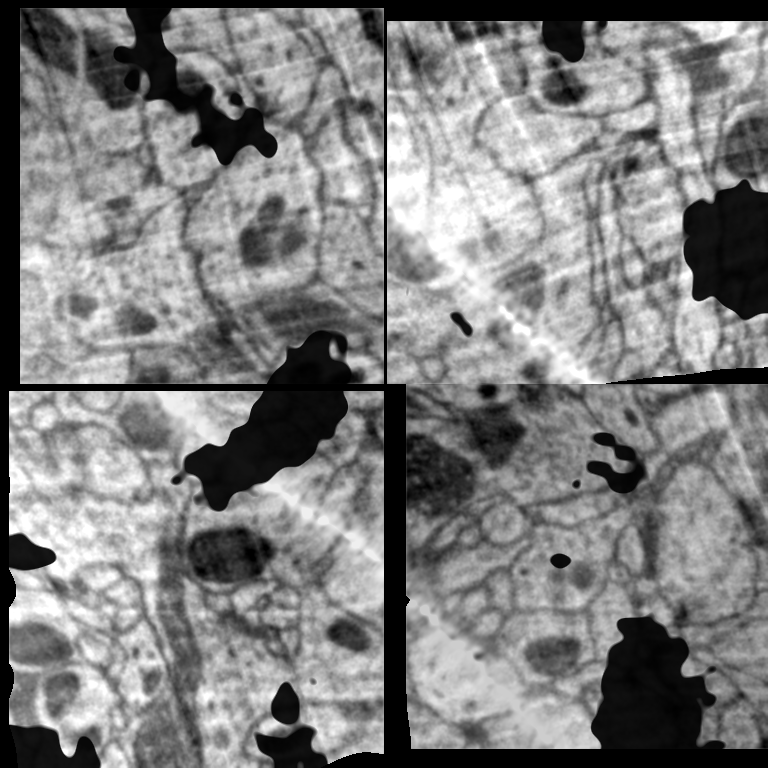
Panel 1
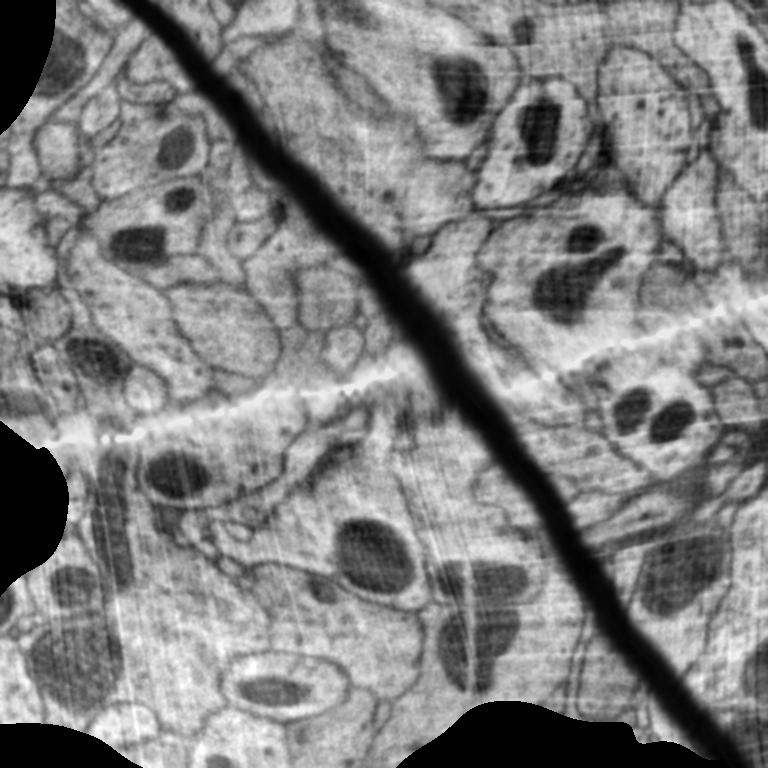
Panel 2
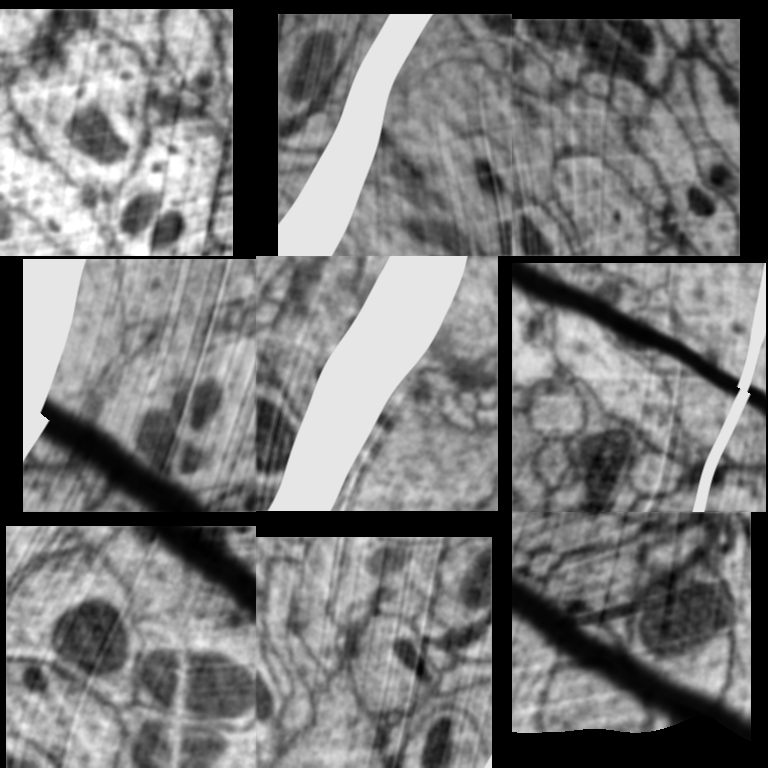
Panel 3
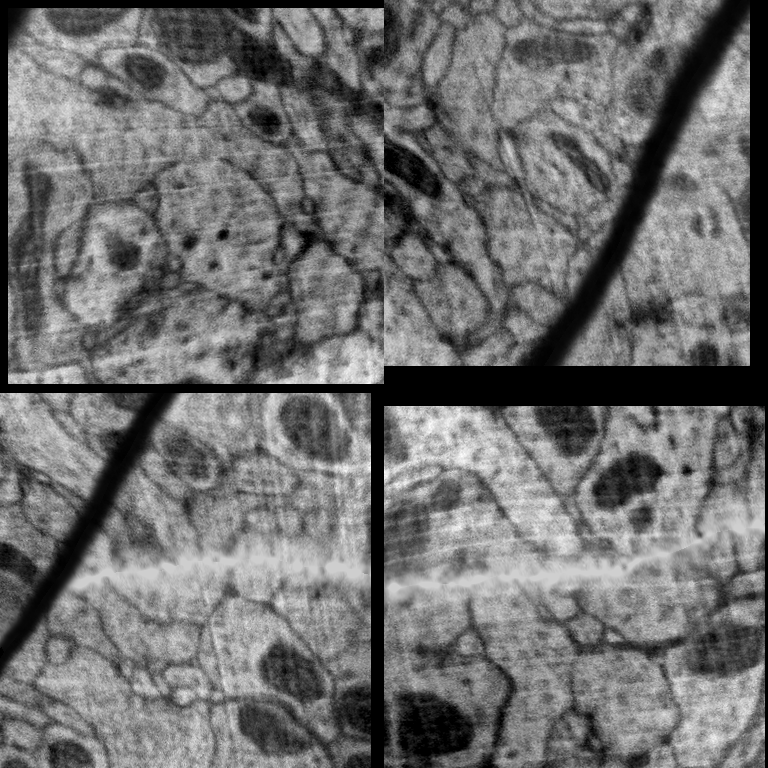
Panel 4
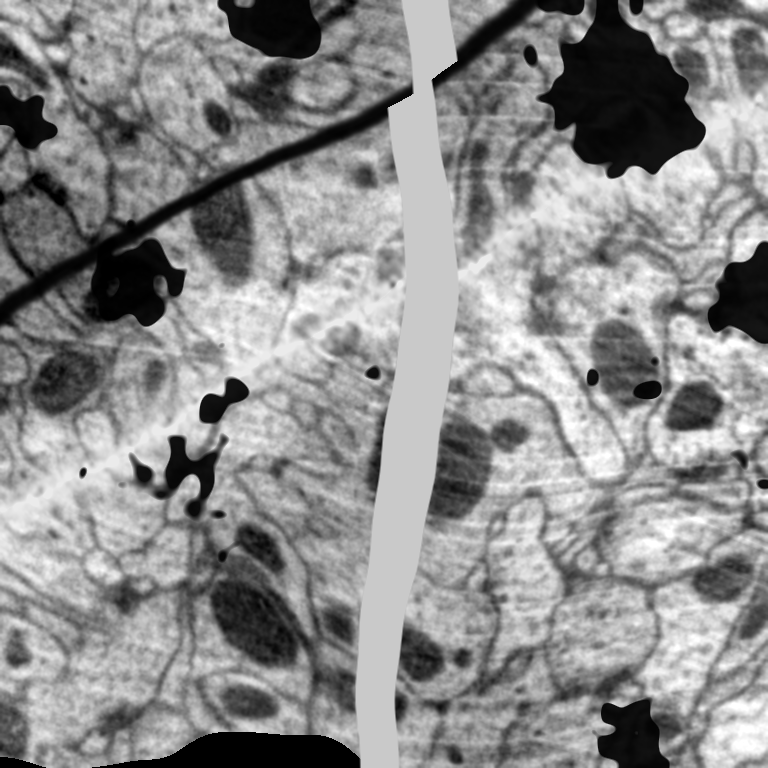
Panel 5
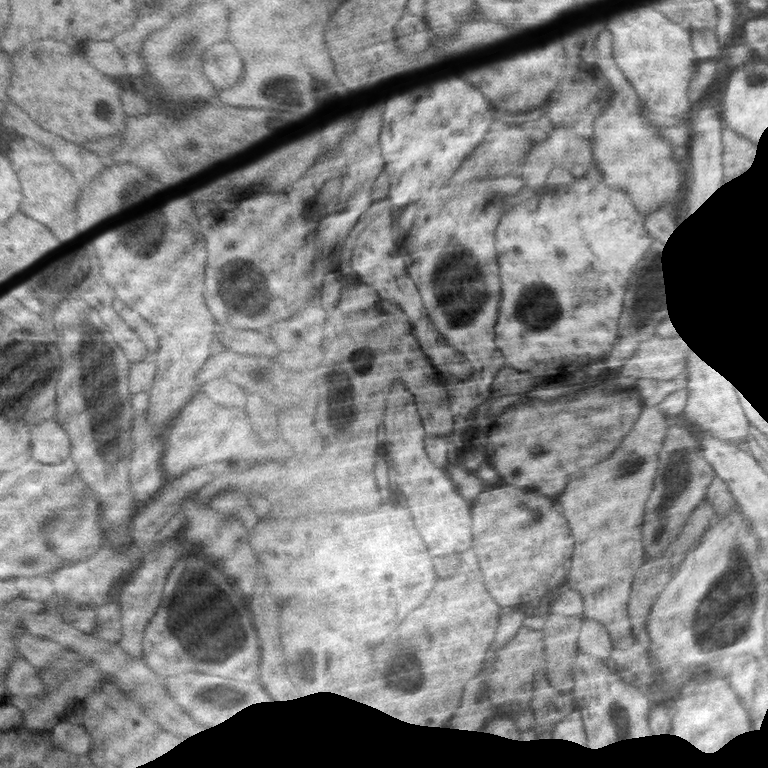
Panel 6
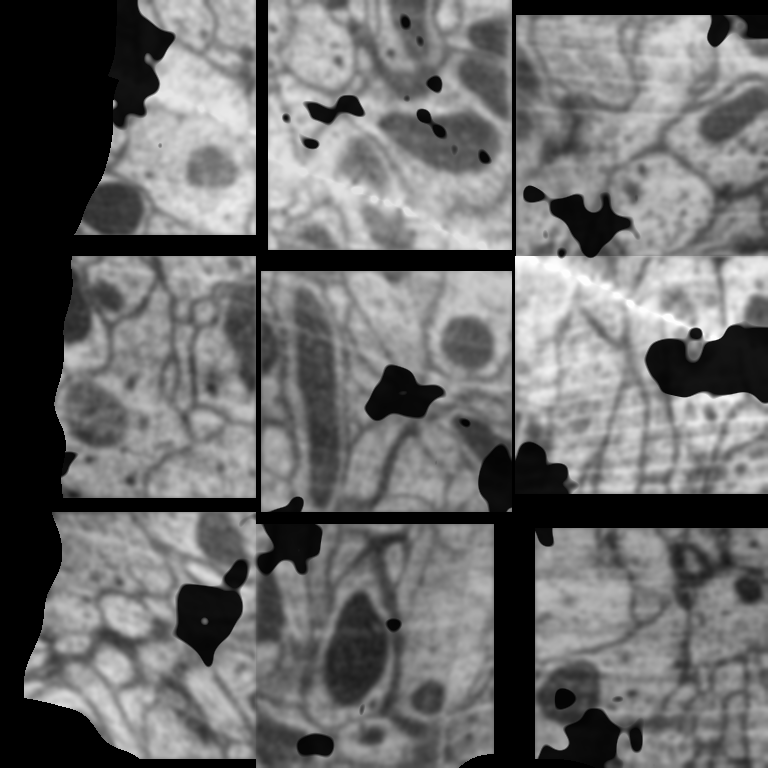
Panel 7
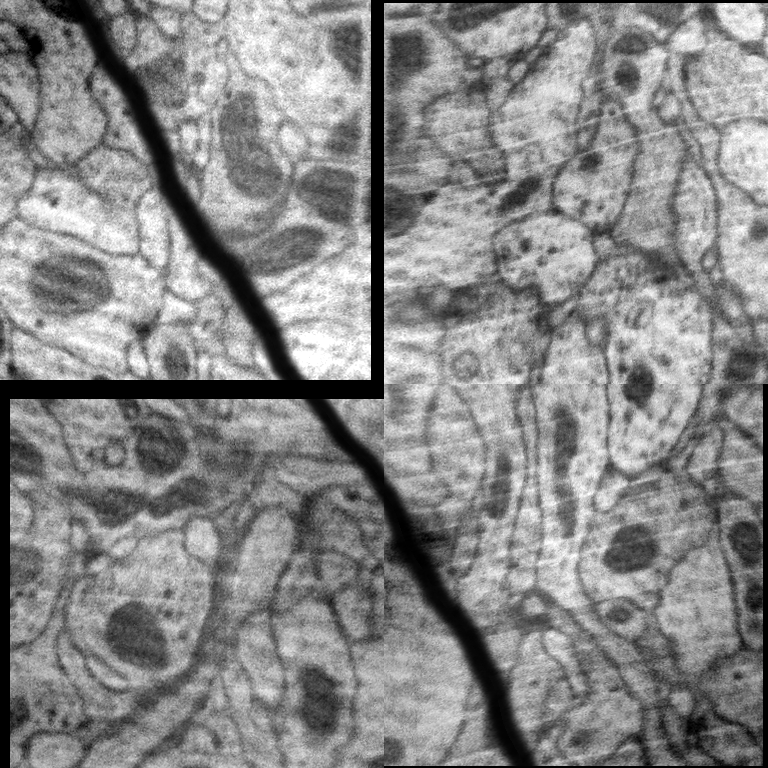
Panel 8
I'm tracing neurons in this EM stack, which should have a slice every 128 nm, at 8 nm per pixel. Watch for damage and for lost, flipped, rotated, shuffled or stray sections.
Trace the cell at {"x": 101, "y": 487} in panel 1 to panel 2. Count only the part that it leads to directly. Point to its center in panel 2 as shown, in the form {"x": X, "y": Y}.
{"x": 60, "y": 381}

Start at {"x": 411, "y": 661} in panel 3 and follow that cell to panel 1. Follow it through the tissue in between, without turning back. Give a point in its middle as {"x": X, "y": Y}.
{"x": 611, "y": 394}

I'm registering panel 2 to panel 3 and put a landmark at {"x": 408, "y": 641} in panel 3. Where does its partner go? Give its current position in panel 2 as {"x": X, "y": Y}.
{"x": 208, "y": 5}

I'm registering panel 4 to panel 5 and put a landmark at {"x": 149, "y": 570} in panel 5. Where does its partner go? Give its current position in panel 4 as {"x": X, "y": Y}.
{"x": 181, "y": 688}

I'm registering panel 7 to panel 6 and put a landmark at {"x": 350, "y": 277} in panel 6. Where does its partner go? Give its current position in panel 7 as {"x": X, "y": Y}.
{"x": 587, "y": 310}

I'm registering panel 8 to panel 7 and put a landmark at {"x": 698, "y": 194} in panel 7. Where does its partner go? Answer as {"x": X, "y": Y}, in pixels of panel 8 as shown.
{"x": 579, "y": 236}

